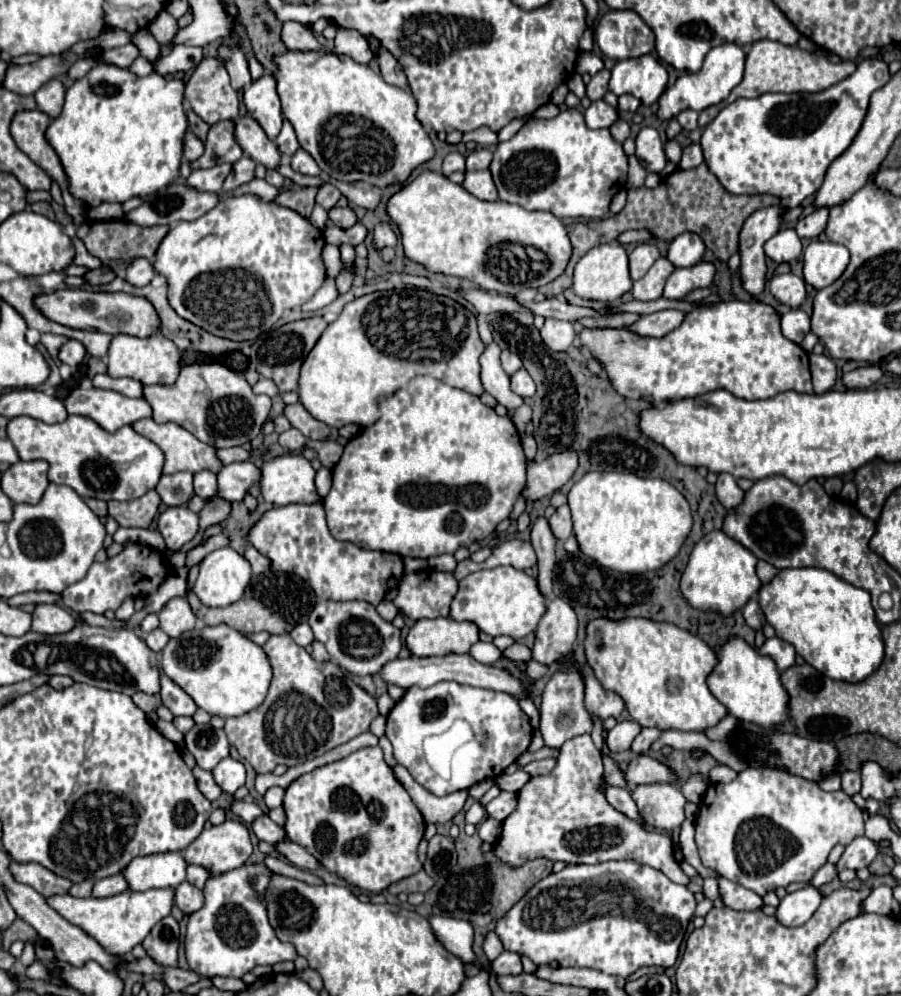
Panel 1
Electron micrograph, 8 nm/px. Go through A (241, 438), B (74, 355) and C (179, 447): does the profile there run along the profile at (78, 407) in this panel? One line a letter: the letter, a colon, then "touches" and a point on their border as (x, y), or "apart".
A: touches (149, 405)
B: apart
C: touches (141, 419)

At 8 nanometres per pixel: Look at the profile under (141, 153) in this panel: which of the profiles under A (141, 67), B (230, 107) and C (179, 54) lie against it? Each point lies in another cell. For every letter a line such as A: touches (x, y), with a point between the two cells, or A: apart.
A: touches (140, 75)
B: touches (183, 94)
C: touches (161, 74)

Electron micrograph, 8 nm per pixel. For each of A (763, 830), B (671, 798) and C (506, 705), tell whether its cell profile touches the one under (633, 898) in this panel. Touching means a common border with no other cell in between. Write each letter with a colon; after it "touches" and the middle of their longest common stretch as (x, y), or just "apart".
A: apart
B: apart
C: apart

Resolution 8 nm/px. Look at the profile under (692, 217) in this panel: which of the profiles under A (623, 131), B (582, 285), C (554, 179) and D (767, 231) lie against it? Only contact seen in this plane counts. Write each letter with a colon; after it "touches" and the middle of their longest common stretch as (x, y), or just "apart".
A: apart
B: touches (583, 255)
C: touches (588, 220)
D: touches (748, 217)

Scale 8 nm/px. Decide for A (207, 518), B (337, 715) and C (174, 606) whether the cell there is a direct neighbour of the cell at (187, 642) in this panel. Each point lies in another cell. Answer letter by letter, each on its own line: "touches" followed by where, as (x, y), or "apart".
A: apart
B: touches (267, 690)
C: touches (183, 632)

